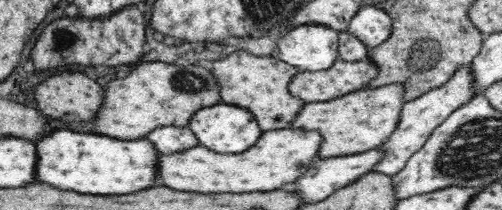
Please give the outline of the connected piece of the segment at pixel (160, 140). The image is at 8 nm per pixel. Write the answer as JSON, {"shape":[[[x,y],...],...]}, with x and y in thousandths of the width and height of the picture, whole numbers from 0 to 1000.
{"shape":[[[349,600],[317,605],[317,619],[305,619],[291,648],[309,686],[309,705],[321,733],[345,733],[345,724],[365,724],[373,705],[396,695],[392,652],[376,610],[349,610]]]}

